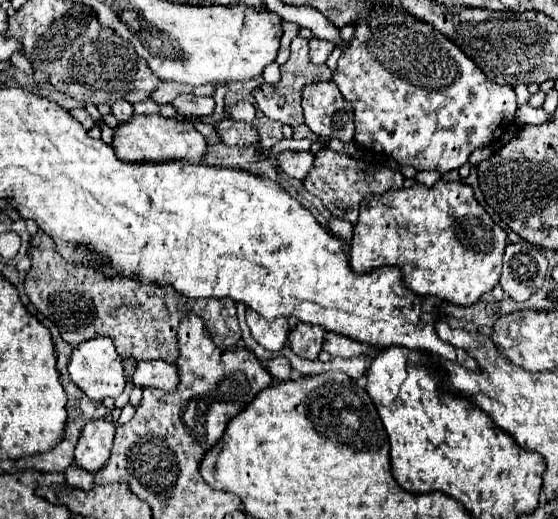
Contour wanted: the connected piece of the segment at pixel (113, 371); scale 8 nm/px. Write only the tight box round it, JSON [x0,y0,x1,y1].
[68,336,126,400]

